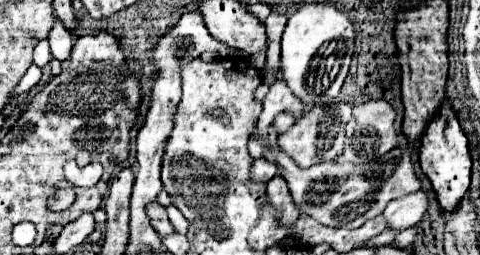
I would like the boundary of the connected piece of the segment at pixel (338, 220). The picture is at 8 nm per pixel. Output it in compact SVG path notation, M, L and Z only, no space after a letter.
M268 140L264 142L264 158L268 162L274 162L278 166L278 174L288 182L288 188L292 192L292 198L296 206L304 212L316 218L318 222L326 226L336 226L336 228L360 228L366 220L376 218L378 214L384 212L386 204L418 192L422 188L420 178L414 172L410 150L396 146L388 154L364 162L364 164L336 164L336 162L322 162L314 164L310 168L298 168L296 162L282 152L282 148L270 146Z

